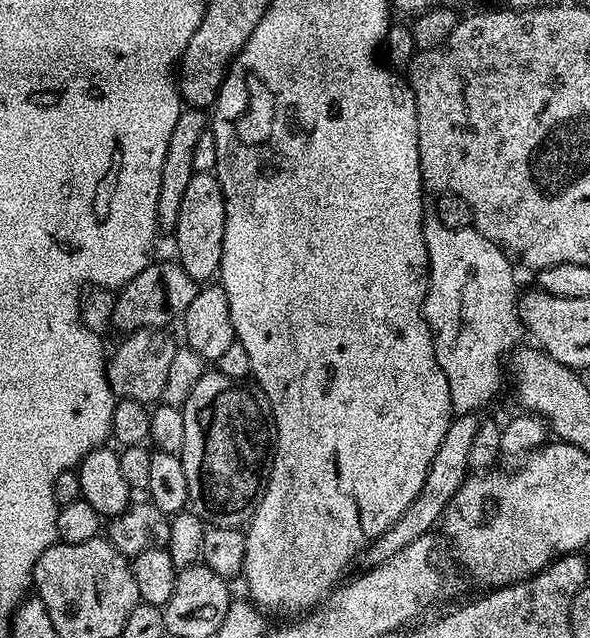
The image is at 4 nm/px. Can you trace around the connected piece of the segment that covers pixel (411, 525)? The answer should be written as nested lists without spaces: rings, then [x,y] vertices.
[[[460,414],[452,417],[449,428],[445,432],[445,440],[441,440],[441,448],[437,448],[437,456],[433,456],[433,464],[425,476],[425,484],[421,484],[421,492],[417,492],[417,500],[380,538],[376,538],[365,551],[368,567],[385,564],[385,560],[401,552],[401,548],[413,544],[421,536],[432,533],[440,525],[441,519],[447,513],[453,496],[461,488],[461,484],[469,477],[469,447],[473,445],[473,438],[477,436],[481,422],[474,414]]]

